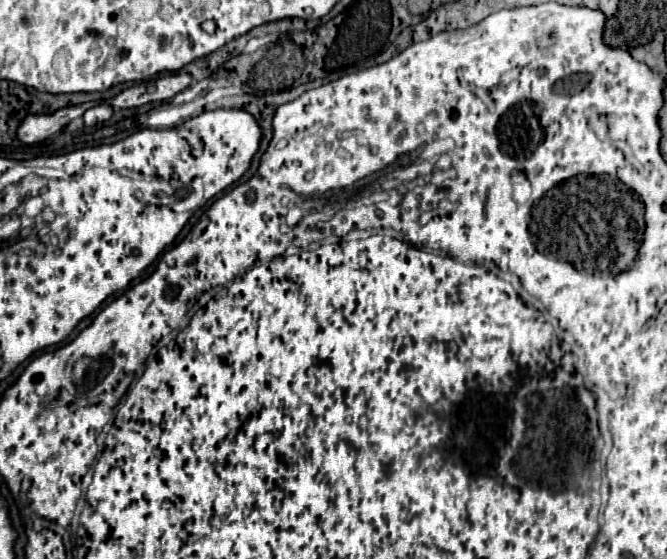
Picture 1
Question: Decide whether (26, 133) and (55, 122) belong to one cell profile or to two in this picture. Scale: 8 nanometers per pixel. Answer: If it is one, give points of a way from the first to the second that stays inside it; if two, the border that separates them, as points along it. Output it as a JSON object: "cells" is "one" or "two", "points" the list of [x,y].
{"cells":"one","points":[[40,130]]}

